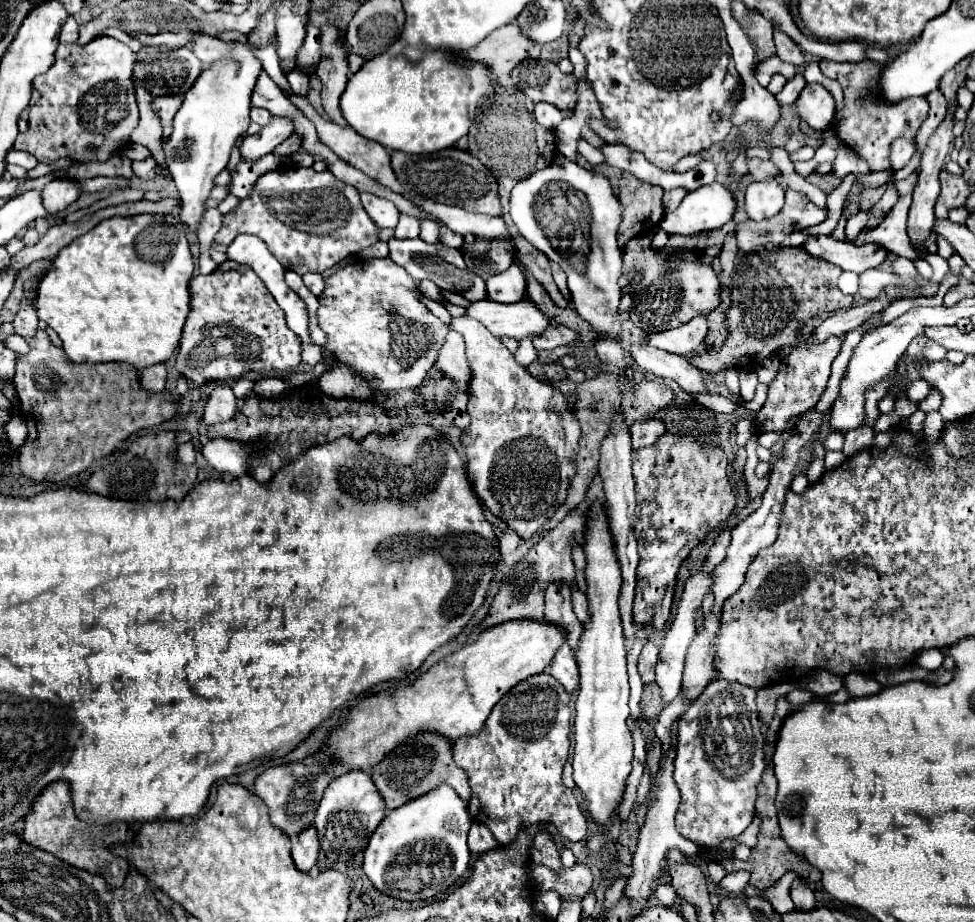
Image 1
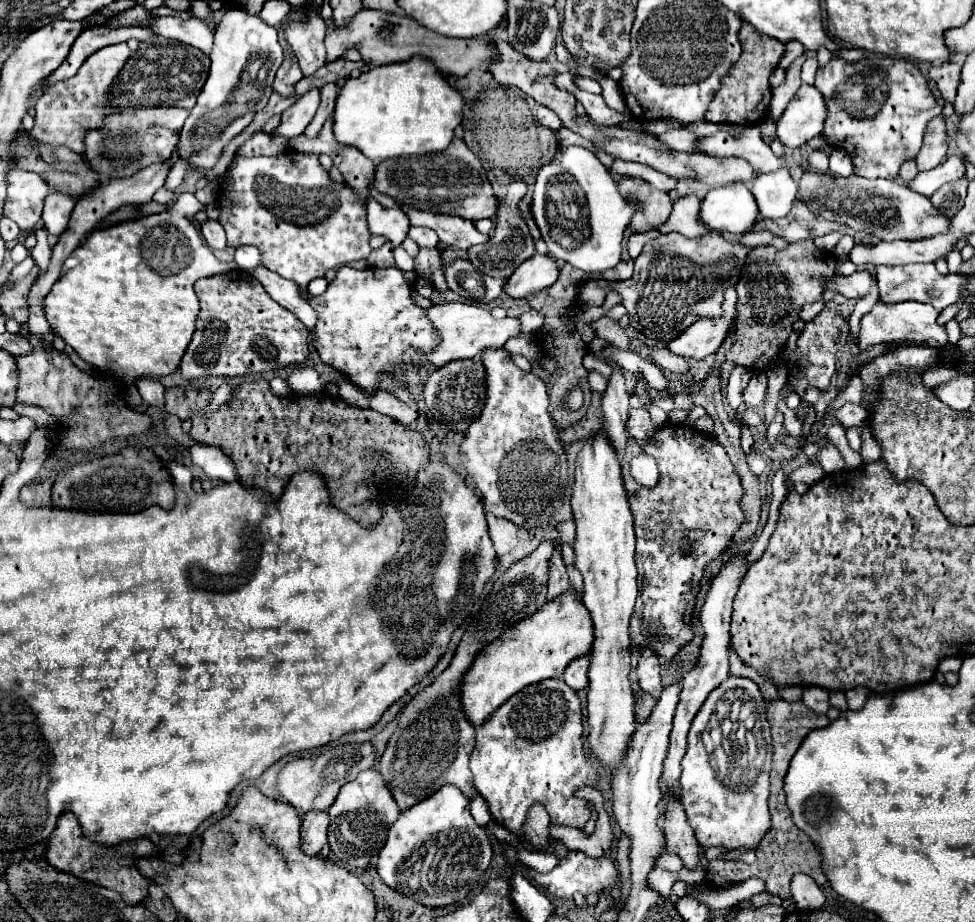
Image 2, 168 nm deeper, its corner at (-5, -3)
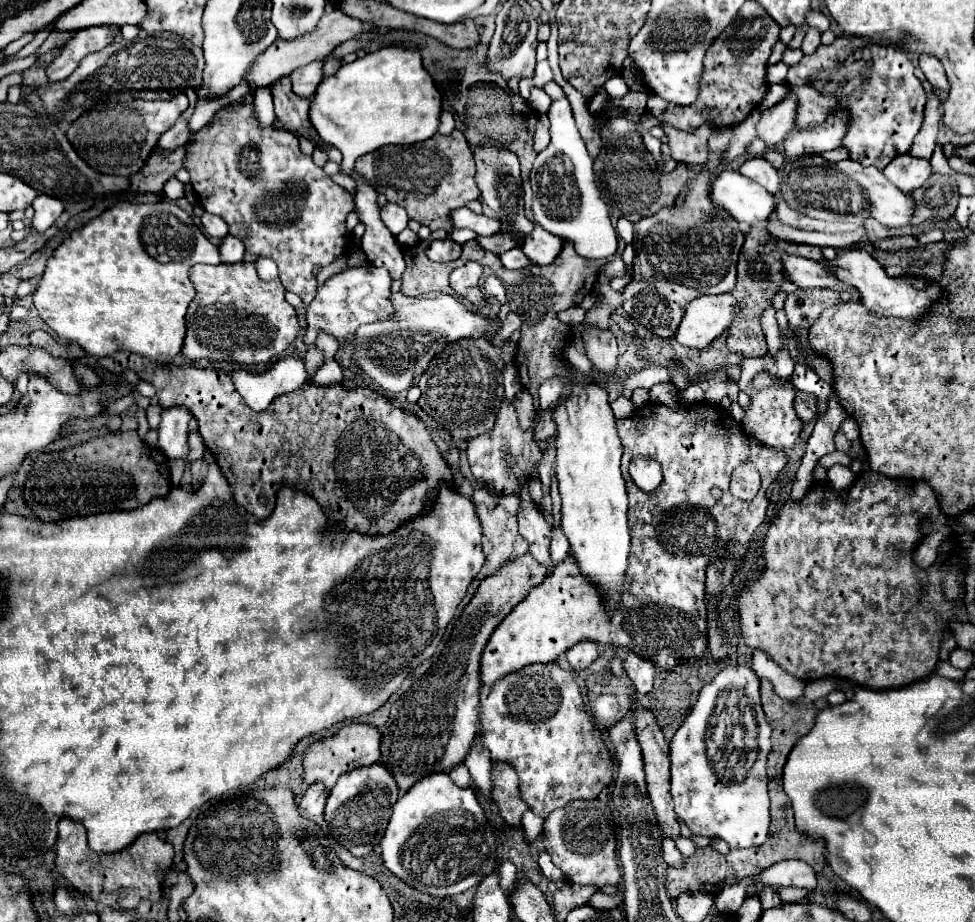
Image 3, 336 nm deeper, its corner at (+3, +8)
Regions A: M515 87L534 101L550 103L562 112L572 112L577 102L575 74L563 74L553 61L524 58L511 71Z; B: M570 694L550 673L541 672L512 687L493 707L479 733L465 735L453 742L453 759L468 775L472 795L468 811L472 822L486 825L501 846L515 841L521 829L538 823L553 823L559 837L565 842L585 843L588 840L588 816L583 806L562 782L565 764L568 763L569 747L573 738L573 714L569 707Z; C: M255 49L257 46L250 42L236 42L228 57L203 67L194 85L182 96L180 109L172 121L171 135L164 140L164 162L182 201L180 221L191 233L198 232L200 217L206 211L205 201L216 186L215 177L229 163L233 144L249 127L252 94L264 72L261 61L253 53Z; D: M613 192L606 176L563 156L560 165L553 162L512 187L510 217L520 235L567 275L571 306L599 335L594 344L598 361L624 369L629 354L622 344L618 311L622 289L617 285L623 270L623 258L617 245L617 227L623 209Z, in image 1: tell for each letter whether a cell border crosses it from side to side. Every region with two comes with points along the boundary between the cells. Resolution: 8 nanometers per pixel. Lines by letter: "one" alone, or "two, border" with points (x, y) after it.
A: one
B: one
C: one
D: one

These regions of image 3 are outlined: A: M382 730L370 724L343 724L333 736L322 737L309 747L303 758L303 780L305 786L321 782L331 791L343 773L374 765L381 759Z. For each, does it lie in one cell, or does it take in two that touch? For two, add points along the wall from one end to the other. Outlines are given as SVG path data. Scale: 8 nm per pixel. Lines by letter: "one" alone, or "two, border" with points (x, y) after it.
A: one

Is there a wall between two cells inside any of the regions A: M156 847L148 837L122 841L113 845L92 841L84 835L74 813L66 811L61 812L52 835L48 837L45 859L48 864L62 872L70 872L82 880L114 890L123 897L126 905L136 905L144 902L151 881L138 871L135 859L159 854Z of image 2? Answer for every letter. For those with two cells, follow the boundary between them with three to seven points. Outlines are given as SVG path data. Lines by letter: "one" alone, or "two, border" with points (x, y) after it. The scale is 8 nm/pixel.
A: one

